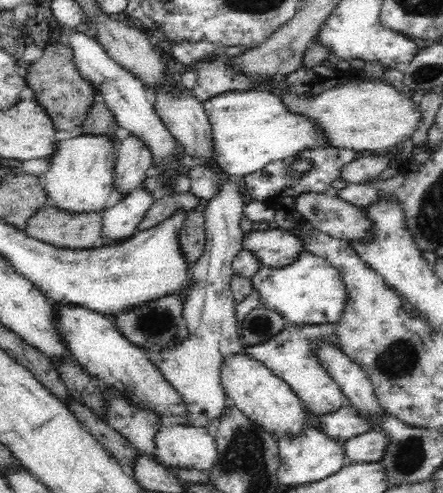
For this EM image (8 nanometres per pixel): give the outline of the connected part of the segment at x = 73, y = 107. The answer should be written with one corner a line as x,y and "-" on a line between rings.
59,40
43,49
44,54
27,70
28,87
34,92
34,98
38,103
50,111
58,130
72,131
86,122
90,108
98,99
98,89
78,69
74,61
74,47
70,46
70,43

